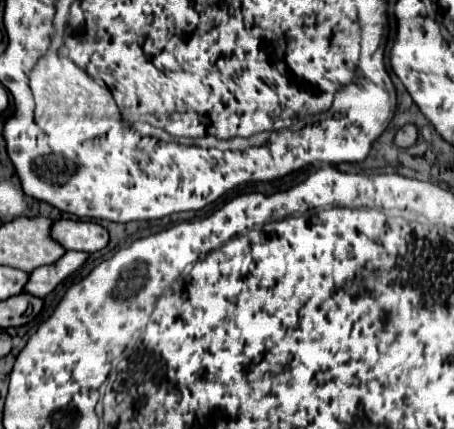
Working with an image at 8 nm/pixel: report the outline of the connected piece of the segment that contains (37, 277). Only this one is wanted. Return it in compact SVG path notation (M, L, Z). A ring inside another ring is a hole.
M67 252L55 264L37 268L29 276L25 292L39 296L39 298L47 296L49 292L53 292L57 288L57 284L61 284L67 276L71 276L75 270L79 270L87 258L89 258L89 252Z

